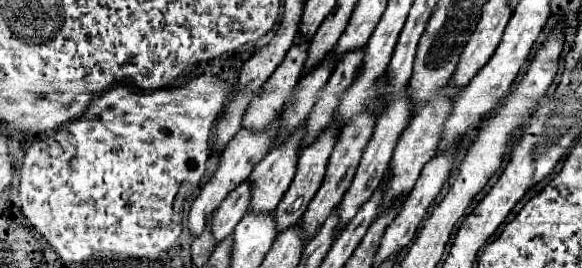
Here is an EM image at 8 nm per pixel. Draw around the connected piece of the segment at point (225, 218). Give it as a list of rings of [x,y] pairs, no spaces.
[[[243,180],[229,196],[221,202],[221,206],[213,214],[213,234],[215,240],[221,242],[225,236],[233,232],[241,216],[249,210],[249,194],[251,194],[251,184],[249,180]]]

